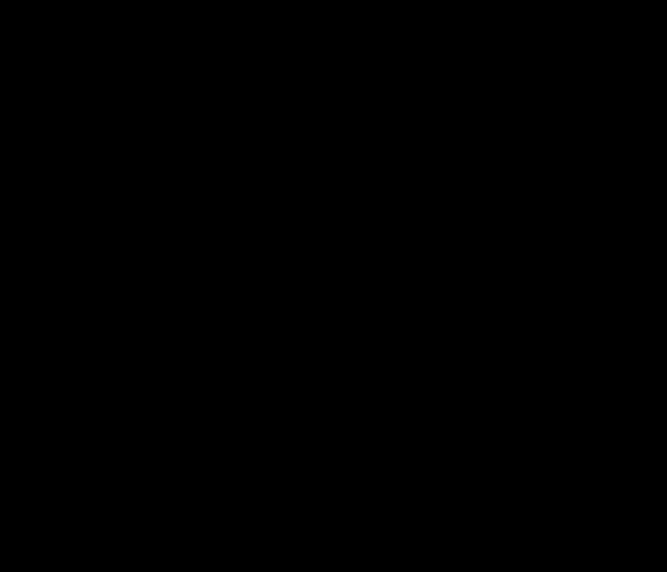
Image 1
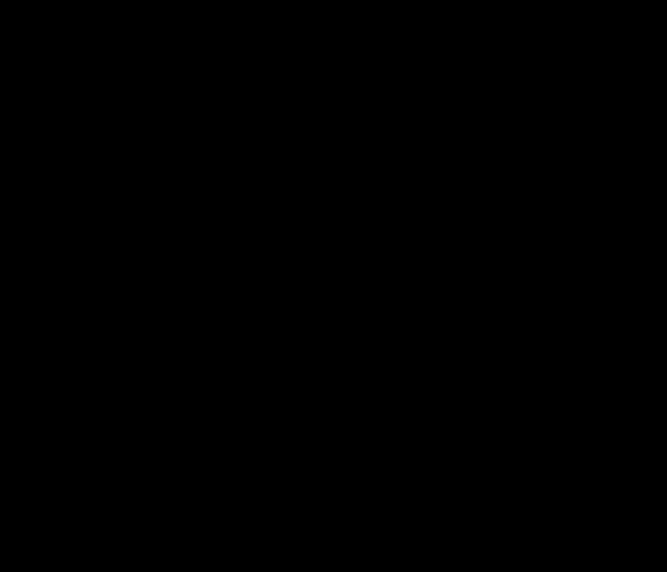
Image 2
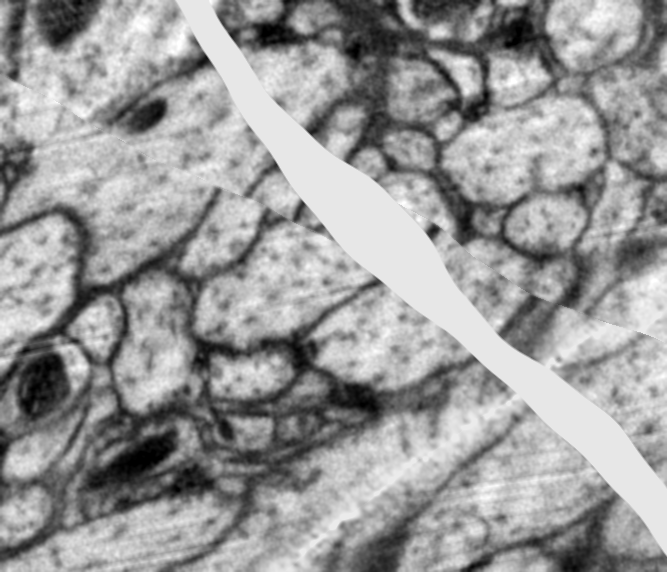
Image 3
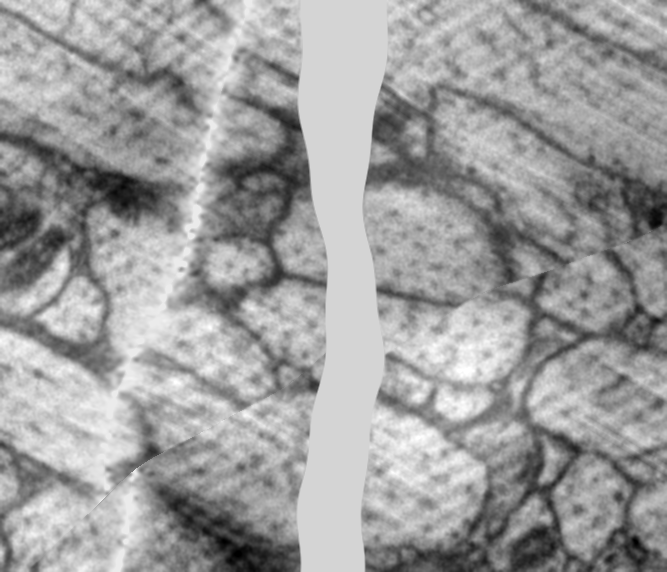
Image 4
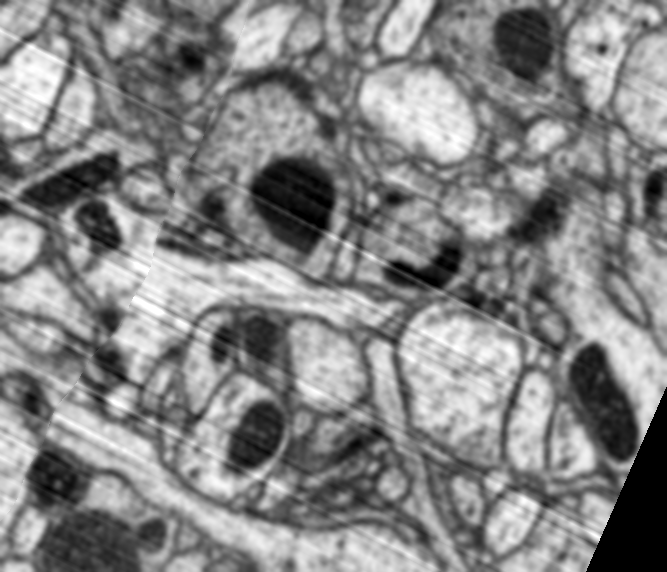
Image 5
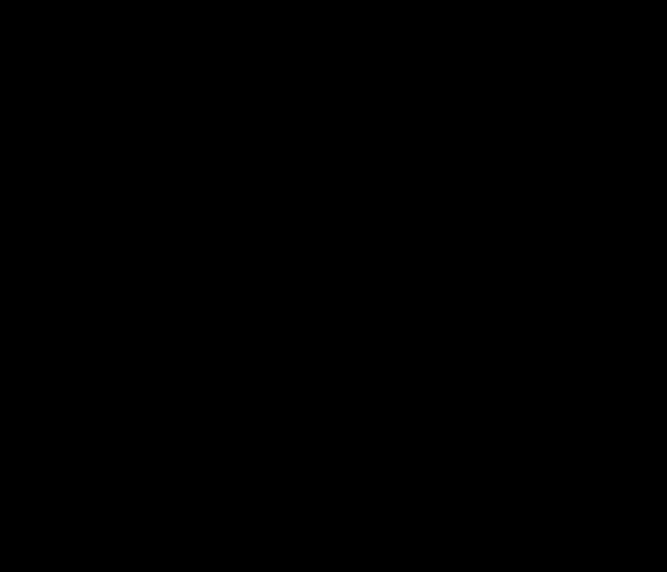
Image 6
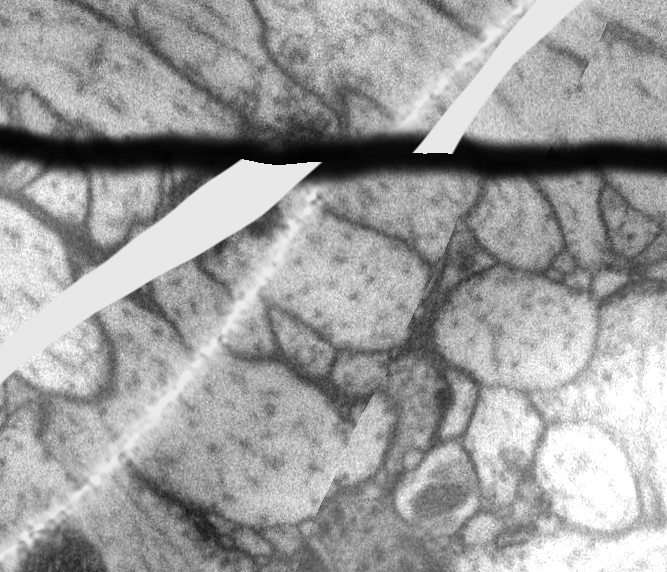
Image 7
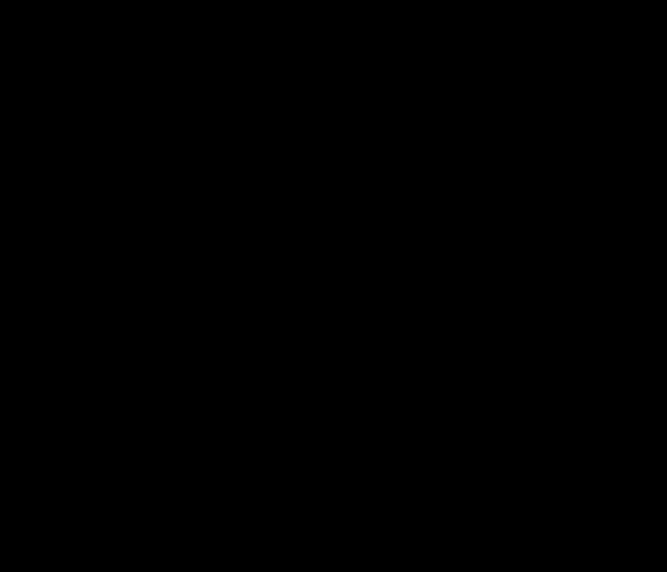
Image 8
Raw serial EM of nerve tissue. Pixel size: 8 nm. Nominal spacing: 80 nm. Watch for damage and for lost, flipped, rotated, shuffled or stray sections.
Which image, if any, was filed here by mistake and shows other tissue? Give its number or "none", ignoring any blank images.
5

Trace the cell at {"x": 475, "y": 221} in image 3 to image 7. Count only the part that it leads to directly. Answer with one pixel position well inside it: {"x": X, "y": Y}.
{"x": 464, "y": 256}

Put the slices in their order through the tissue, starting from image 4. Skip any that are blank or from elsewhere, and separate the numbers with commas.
4, 7, 3

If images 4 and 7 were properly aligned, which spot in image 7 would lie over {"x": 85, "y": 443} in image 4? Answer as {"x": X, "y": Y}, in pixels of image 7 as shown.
{"x": 71, "y": 359}

